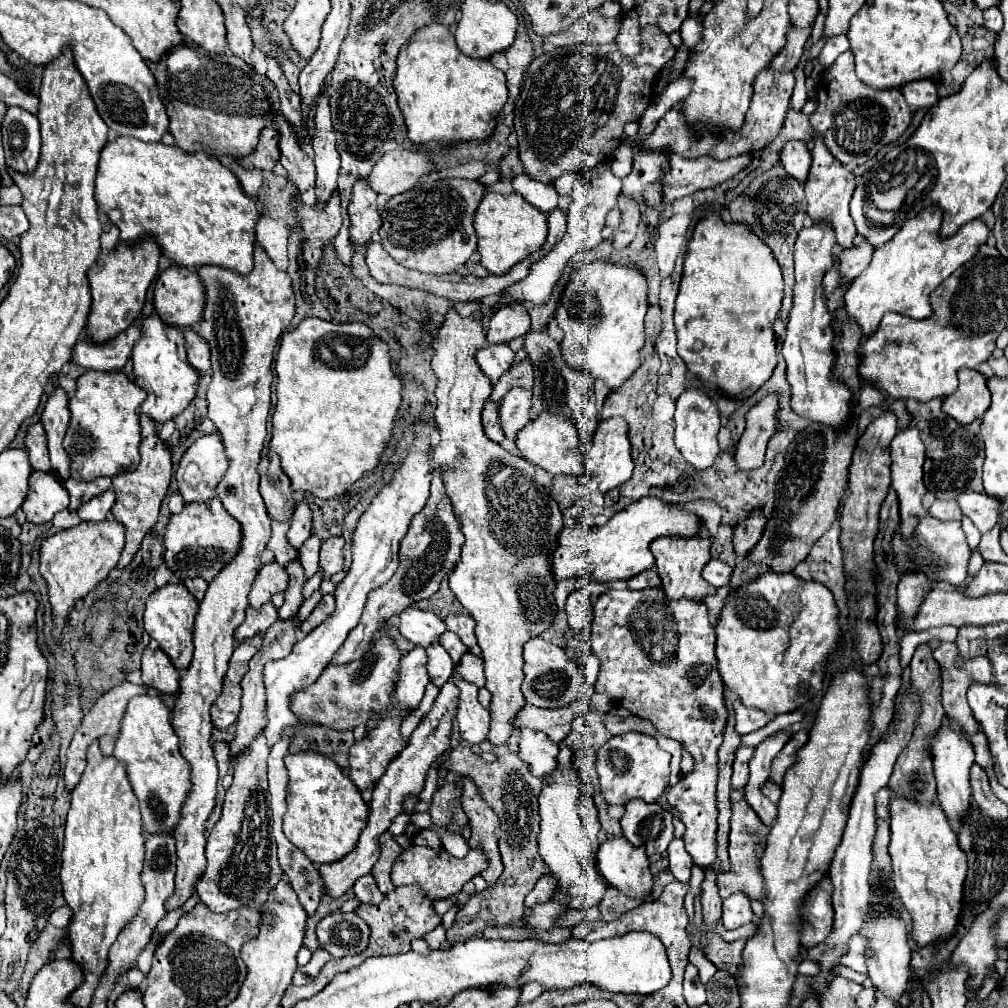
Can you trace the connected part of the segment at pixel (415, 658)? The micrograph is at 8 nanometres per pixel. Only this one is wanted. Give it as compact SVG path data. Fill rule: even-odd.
M414 647L402 659L400 681L398 681L398 701L404 707L416 709L424 697L424 689L430 683L426 671L426 649Z

